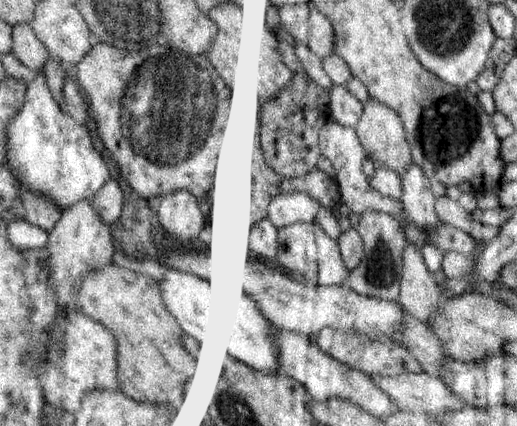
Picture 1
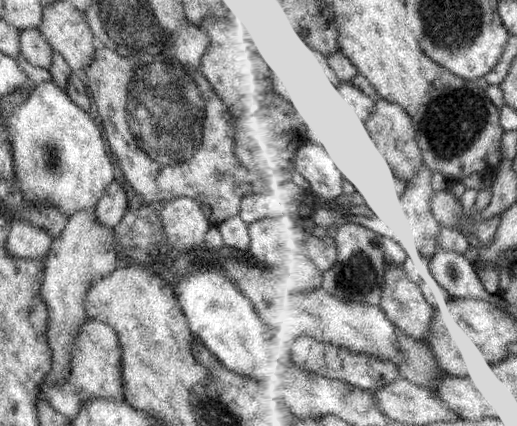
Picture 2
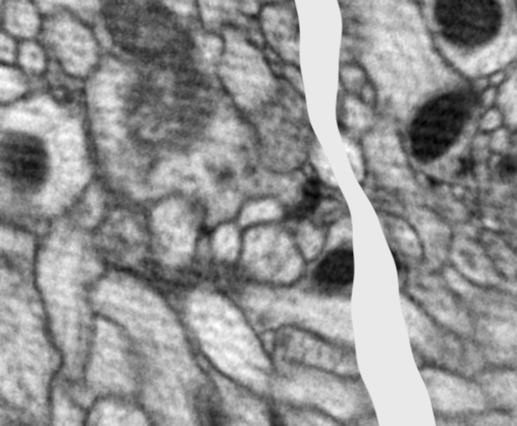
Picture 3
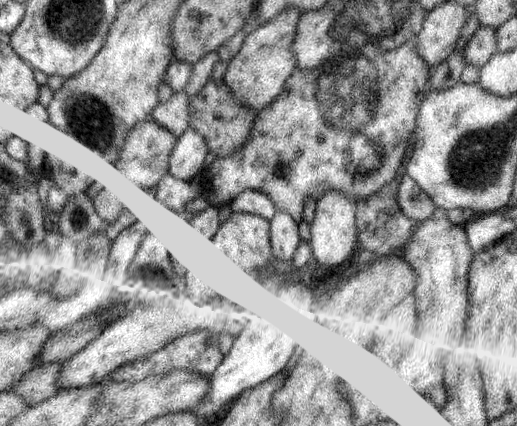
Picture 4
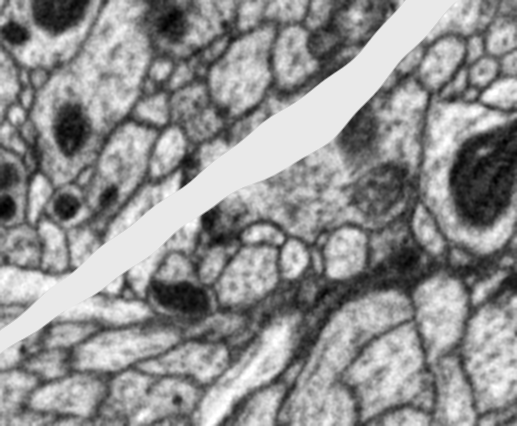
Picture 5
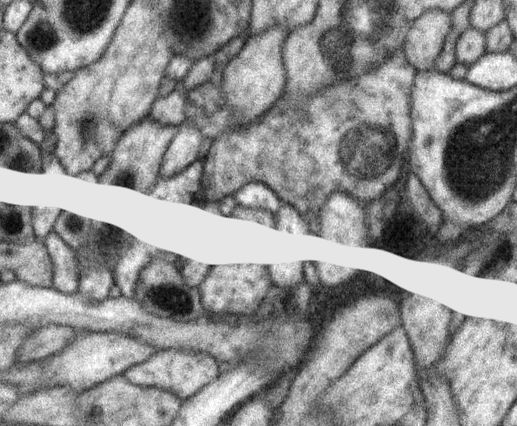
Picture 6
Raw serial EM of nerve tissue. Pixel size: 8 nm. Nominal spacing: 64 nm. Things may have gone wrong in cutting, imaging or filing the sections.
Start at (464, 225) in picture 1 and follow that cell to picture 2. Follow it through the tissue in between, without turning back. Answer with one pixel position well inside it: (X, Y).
(444, 206)

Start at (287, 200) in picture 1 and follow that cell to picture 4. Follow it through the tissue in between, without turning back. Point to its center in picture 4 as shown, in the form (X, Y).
(254, 202)

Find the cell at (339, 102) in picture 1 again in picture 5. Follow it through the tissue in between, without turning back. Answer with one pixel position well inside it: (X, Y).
(154, 109)

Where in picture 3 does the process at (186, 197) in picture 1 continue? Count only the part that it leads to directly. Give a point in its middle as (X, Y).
(174, 230)

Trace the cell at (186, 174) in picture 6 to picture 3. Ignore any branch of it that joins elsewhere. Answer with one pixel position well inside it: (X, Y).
(403, 232)

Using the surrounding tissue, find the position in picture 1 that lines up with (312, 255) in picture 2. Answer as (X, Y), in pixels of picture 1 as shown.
(338, 251)

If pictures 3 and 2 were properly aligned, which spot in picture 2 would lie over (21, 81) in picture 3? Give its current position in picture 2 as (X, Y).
(30, 74)

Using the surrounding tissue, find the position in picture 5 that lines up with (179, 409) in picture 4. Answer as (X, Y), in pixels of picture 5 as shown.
(187, 410)

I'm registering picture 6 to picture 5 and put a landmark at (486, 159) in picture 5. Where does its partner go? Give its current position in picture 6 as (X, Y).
(481, 144)

